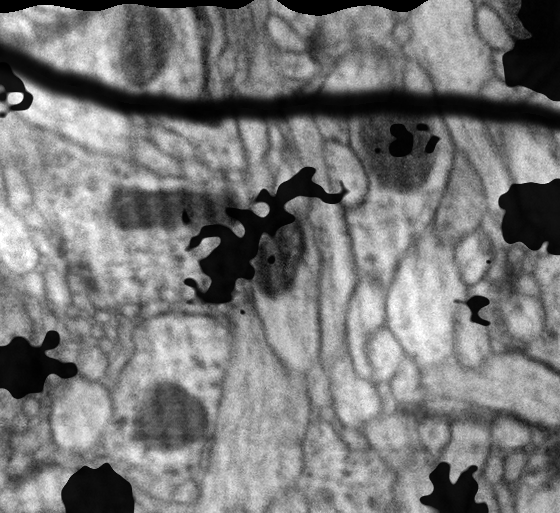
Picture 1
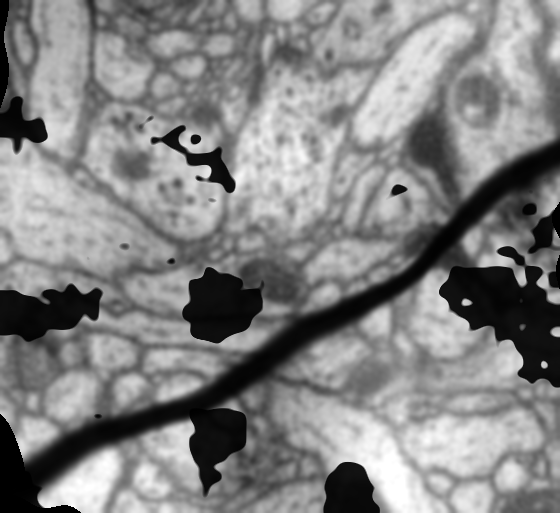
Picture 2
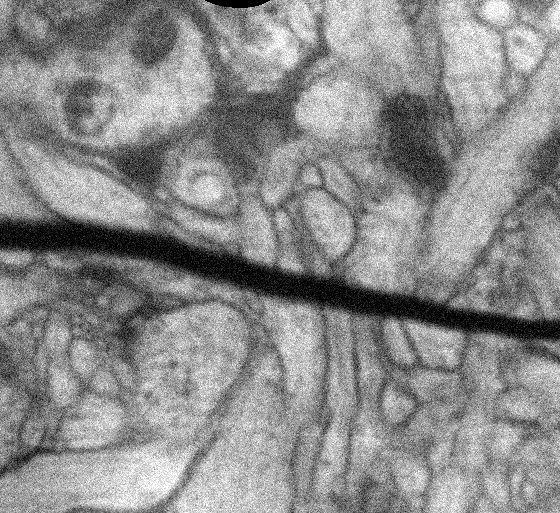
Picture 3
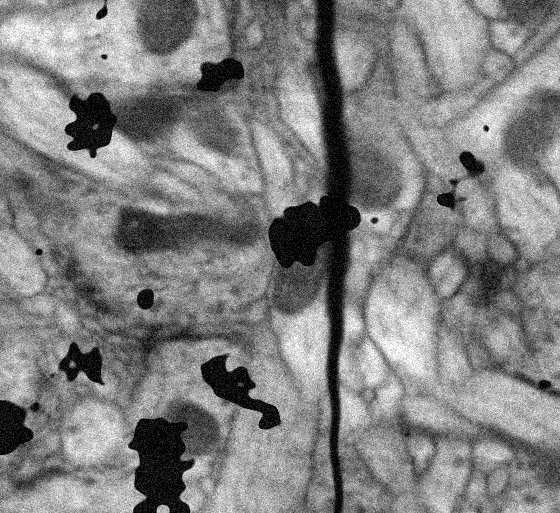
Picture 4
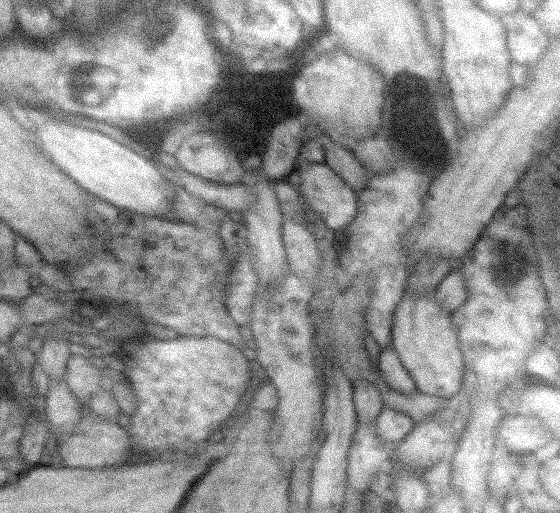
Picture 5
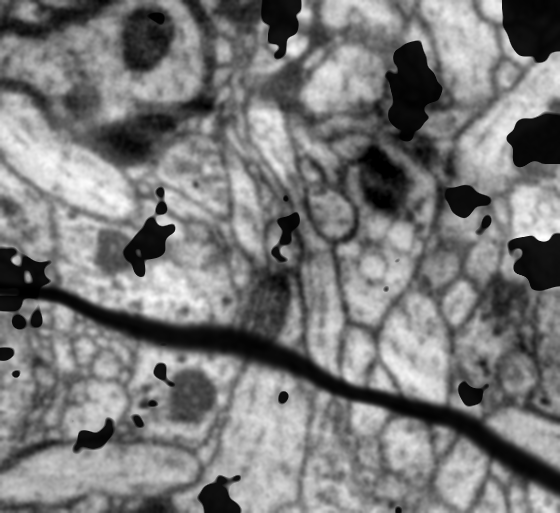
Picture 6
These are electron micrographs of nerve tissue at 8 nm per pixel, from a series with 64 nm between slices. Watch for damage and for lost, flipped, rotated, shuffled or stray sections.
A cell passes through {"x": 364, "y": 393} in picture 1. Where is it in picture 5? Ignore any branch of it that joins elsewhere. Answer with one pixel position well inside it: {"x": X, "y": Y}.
{"x": 368, "y": 452}

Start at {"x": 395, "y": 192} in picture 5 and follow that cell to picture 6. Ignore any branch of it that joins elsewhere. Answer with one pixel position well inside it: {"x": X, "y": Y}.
{"x": 397, "y": 198}

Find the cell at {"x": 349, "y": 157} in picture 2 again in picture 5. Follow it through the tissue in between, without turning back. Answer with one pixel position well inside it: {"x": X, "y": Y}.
{"x": 193, "y": 210}

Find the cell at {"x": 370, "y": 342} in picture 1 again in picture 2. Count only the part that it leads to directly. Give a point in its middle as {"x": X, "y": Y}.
{"x": 180, "y": 388}

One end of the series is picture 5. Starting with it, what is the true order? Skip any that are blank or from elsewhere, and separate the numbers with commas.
5, 3, 2, 6, 4, 1

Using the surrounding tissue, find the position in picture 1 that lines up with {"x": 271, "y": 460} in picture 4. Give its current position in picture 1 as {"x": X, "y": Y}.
{"x": 262, "y": 448}

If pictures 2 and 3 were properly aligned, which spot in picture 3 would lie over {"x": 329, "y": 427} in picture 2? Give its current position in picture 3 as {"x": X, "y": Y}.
{"x": 470, "y": 200}

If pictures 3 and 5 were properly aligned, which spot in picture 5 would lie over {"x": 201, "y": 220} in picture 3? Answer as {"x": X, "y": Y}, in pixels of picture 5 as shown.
{"x": 204, "y": 186}

